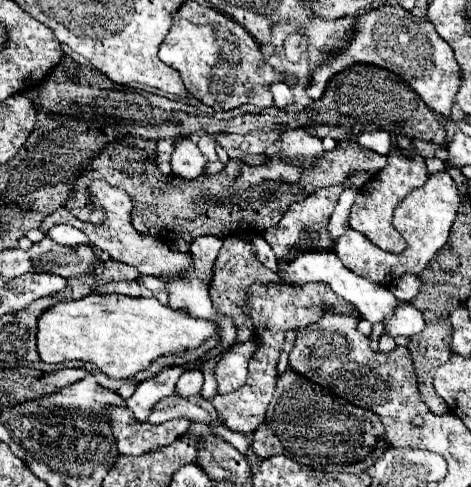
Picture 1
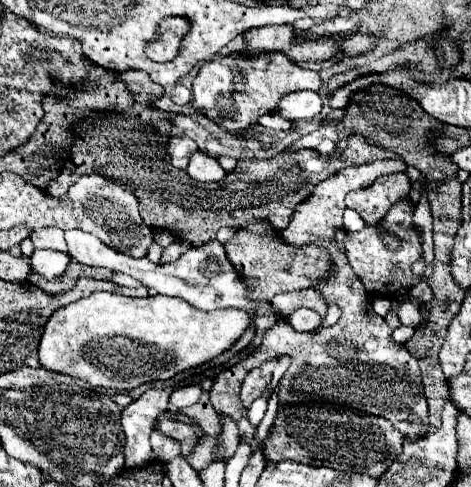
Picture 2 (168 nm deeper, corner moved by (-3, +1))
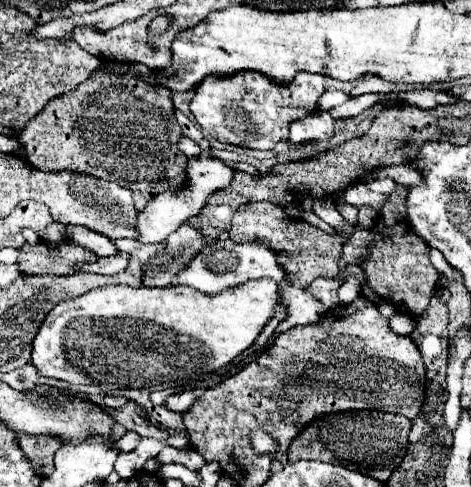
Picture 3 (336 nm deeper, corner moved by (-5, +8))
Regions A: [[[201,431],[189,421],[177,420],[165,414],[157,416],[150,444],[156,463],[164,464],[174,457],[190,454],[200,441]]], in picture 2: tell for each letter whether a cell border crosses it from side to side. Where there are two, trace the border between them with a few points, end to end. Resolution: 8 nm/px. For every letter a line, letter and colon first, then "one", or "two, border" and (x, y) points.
A: two, border (154, 430), (158, 429), (163, 434), (174, 438), (183, 454)

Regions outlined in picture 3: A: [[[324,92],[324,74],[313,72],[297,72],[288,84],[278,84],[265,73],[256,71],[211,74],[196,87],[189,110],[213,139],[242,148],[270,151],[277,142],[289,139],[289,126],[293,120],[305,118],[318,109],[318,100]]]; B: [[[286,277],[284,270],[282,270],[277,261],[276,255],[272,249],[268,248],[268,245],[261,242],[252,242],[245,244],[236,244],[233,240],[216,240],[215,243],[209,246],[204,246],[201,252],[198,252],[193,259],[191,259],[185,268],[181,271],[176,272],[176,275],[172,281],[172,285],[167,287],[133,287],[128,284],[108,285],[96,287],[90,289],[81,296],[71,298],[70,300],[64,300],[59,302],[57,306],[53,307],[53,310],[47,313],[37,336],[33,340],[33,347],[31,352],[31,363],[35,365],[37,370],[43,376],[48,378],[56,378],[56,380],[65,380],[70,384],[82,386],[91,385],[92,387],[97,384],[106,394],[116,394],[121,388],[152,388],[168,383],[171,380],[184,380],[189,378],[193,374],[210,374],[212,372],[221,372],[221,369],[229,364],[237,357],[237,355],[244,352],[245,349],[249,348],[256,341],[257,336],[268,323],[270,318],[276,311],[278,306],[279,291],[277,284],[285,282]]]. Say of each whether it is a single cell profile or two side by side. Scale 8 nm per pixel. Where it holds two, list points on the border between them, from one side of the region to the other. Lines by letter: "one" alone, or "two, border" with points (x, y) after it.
A: one
B: two, border (276, 284), (269, 277), (260, 277), (212, 295), (205, 294), (189, 285), (172, 285)

